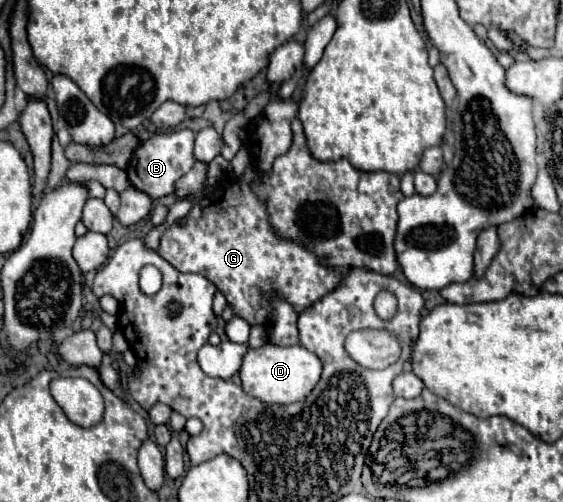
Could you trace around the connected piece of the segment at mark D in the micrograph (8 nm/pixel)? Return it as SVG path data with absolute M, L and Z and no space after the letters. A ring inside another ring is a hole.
M264 344L262 348L256 350L250 348L240 368L244 392L266 404L292 404L304 400L318 384L320 374L322 374L320 358L310 350L306 350L304 346L280 348L274 344Z

